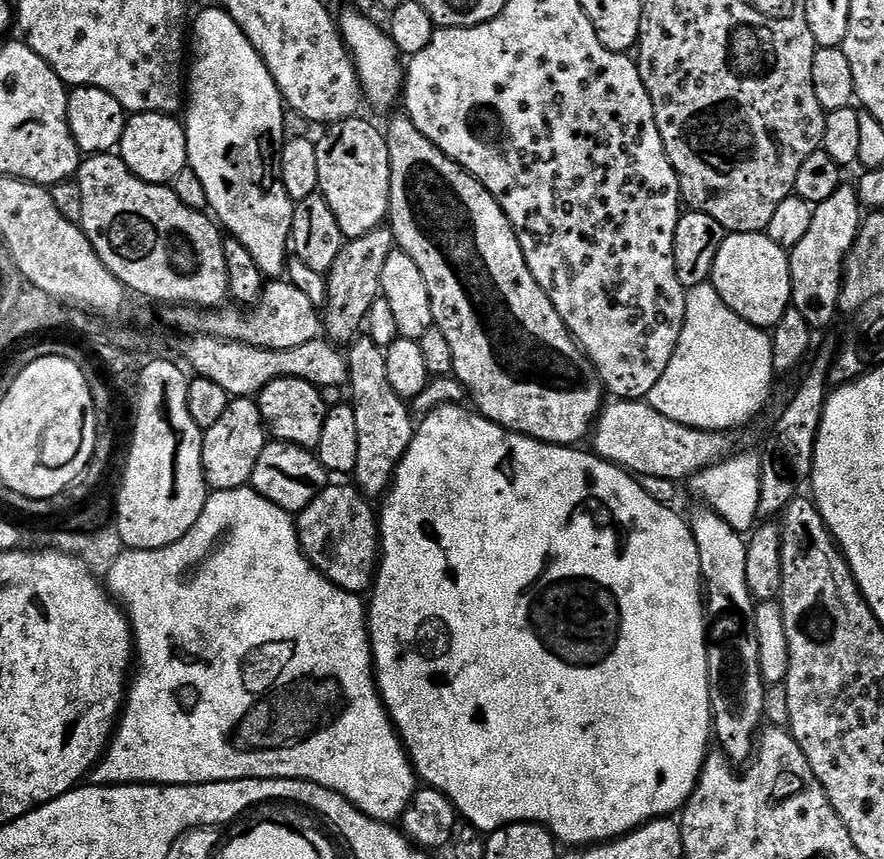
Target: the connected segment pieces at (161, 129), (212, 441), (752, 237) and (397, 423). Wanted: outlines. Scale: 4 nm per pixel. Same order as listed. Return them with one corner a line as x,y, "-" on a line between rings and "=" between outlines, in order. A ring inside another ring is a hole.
137,112
127,117
118,154
135,176
151,184
171,185
173,178
188,167
188,133
176,119
161,112
=
252,398
229,399
222,418
204,432
202,470
209,489
221,492
245,487
251,481
254,466
258,466
258,454
262,454
265,443
266,429
259,403
=
734,232
725,235
722,242
722,250
718,250
718,258
714,258
714,270
712,271
710,282
718,290
718,294
722,298
722,302
726,302
726,306
730,306
730,310
734,310
734,314
738,314
738,318
742,318
746,322
750,322
756,328
771,330
776,327
776,323
782,318
782,314
787,312
792,302
792,283
790,282
790,266
788,265
788,252
779,248
774,242
770,242
770,238
766,234
758,232
=
364,334
347,345
346,355
347,387
350,389
350,403
358,426
358,462
354,484
365,497
380,498
391,488
392,475
396,473
396,467
402,462
412,441
414,413
409,401
394,394
394,386
390,386
390,377
386,375
385,349
379,348

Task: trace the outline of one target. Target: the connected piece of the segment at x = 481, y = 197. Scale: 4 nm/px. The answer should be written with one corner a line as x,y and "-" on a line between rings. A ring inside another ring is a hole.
399,114
386,127
388,138
388,153
390,154
390,202
388,203
388,220
392,230
392,238
395,247
401,252
410,254
414,258
414,263
418,270
422,270
422,279
426,281
426,290
430,290
430,310
432,311
432,323
442,334
446,334
447,341
450,342
450,351
454,357
454,370
452,375
460,385
464,387
467,399
472,399
471,407
479,415
502,426
507,432
517,432
520,436
528,436
532,440
540,440
544,444
559,444
561,446
576,446
581,442
587,441
590,433
596,423
596,418
600,414
601,408
606,403
606,389
600,383
600,376
596,373
596,368
592,365
591,360
584,355
583,348
577,344
570,333
568,327
562,322
558,310
554,310
554,302
538,286
534,274
530,274
530,266
526,266
526,258
522,254
522,246
516,237
516,231
512,229
512,224
506,218
502,206
478,182
469,174
464,167
458,162
454,162
430,138
426,138
414,126
414,122
407,114

